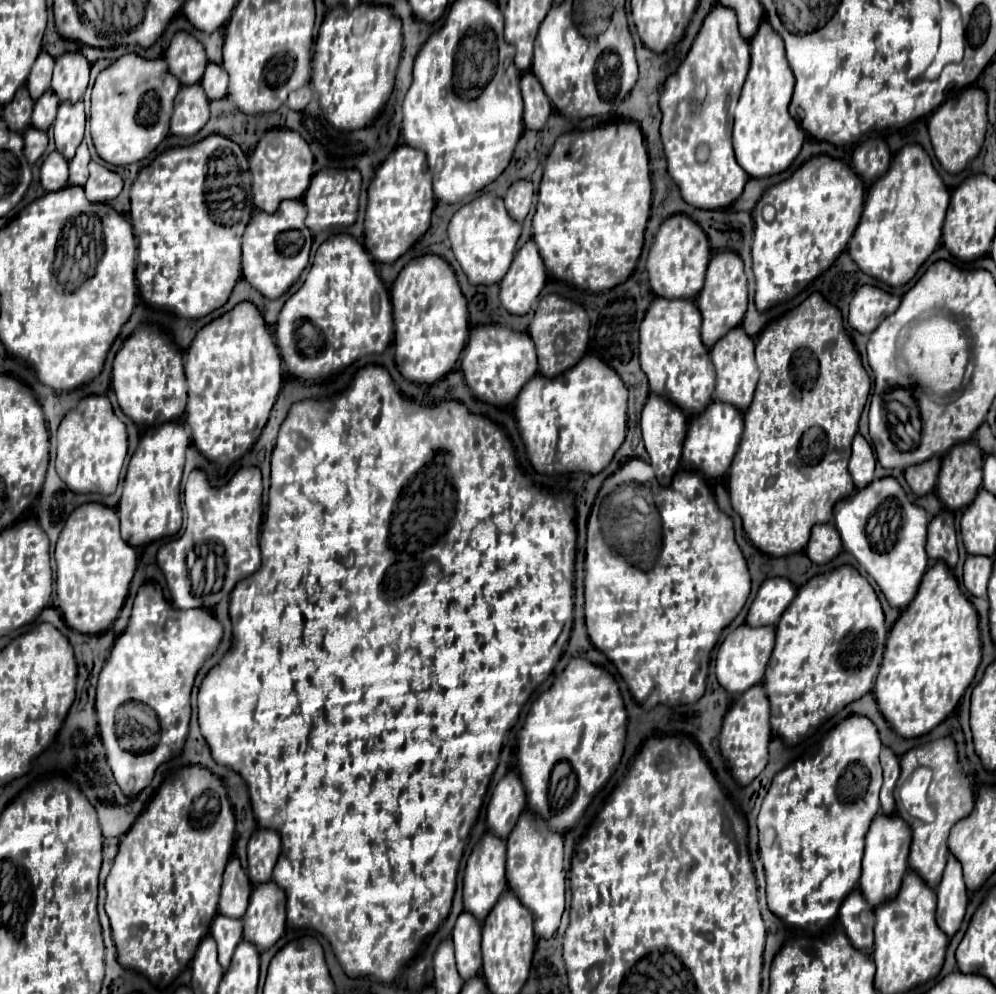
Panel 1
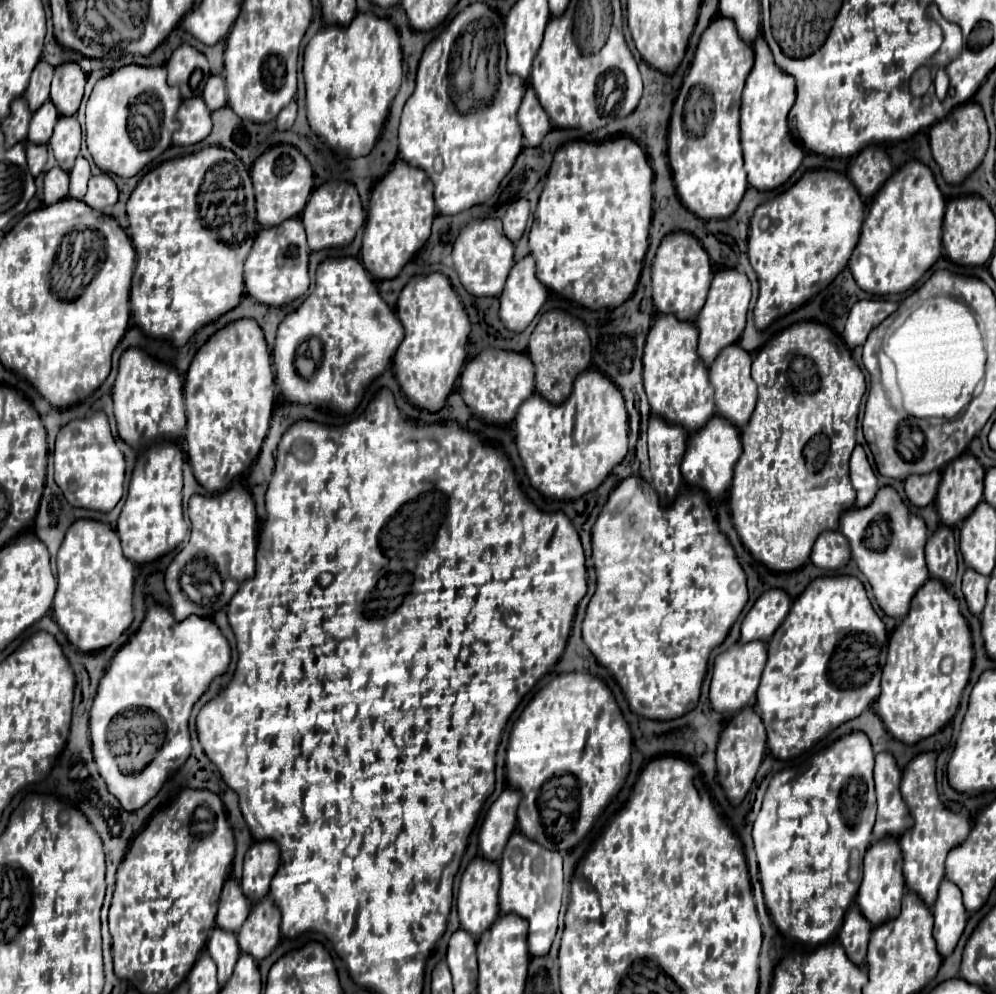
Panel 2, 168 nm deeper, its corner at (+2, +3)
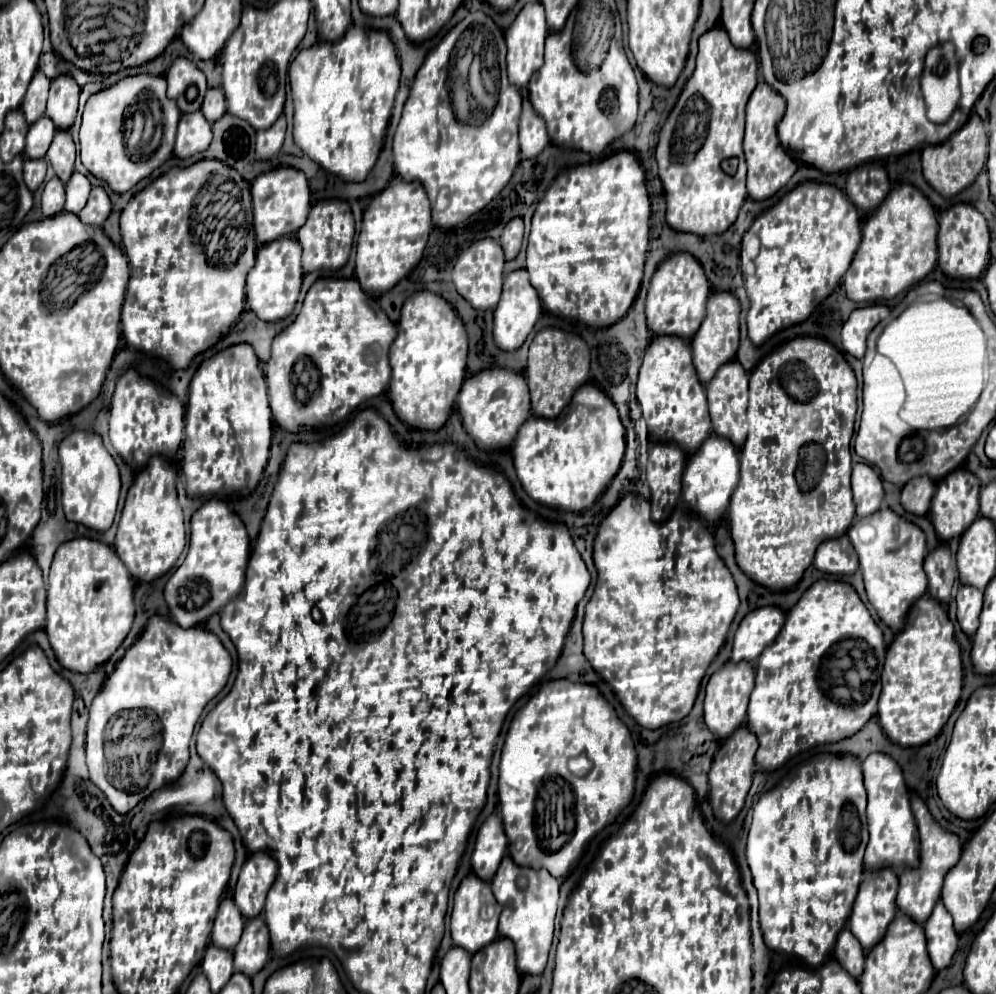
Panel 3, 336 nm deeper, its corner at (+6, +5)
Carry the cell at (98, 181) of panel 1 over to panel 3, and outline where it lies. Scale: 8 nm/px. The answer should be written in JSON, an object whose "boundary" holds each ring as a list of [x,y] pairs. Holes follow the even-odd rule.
{"boundary":[[[92,187],[88,203],[80,211],[80,219],[90,225],[102,225],[106,221],[106,217],[110,215],[110,209],[112,209],[112,203],[110,203],[110,197],[104,191],[104,187]]]}

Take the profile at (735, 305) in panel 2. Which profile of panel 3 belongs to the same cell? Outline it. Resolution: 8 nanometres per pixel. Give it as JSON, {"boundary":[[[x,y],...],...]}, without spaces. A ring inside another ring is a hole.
{"boundary":[[[712,291],[706,301],[706,315],[692,337],[692,353],[694,353],[694,367],[698,371],[700,381],[710,381],[716,373],[716,369],[732,361],[736,357],[738,349],[738,327],[740,327],[740,299],[736,295],[730,295],[730,291]]]}

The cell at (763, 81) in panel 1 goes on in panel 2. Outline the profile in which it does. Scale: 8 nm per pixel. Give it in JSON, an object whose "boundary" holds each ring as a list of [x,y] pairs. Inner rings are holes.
{"boundary":[[[762,37],[754,41],[754,53],[756,53],[756,63],[754,69],[746,81],[746,89],[742,95],[742,109],[740,109],[740,129],[742,129],[742,149],[744,149],[744,165],[748,171],[748,183],[758,189],[758,191],[772,191],[780,185],[784,185],[794,171],[800,167],[804,159],[804,151],[792,141],[790,129],[788,129],[788,111],[794,105],[796,99],[796,89],[794,89],[794,79],[786,73],[778,73],[778,67],[774,65],[774,57]]]}

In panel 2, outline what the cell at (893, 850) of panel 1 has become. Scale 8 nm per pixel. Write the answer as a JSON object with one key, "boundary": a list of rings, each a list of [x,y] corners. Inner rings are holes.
{"boundary":[[[878,841],[866,851],[864,857],[864,879],[856,897],[856,903],[862,915],[868,919],[870,927],[880,927],[882,923],[900,915],[900,903],[906,893],[904,875],[902,875],[902,851],[898,841]]]}

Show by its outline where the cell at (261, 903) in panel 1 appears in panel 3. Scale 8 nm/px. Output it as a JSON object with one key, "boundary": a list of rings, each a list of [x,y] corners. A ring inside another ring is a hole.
{"boundary":[[[262,915],[258,919],[248,919],[244,933],[234,947],[234,969],[244,975],[256,975],[270,957],[270,935],[266,931],[266,921]]]}

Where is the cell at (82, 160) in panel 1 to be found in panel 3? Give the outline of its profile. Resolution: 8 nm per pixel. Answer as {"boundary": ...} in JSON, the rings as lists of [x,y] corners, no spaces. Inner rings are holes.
{"boundary":[[[74,171],[74,175],[70,177],[70,181],[66,183],[66,205],[64,211],[68,213],[80,213],[82,207],[86,205],[88,193],[90,193],[90,181],[86,175]]]}

